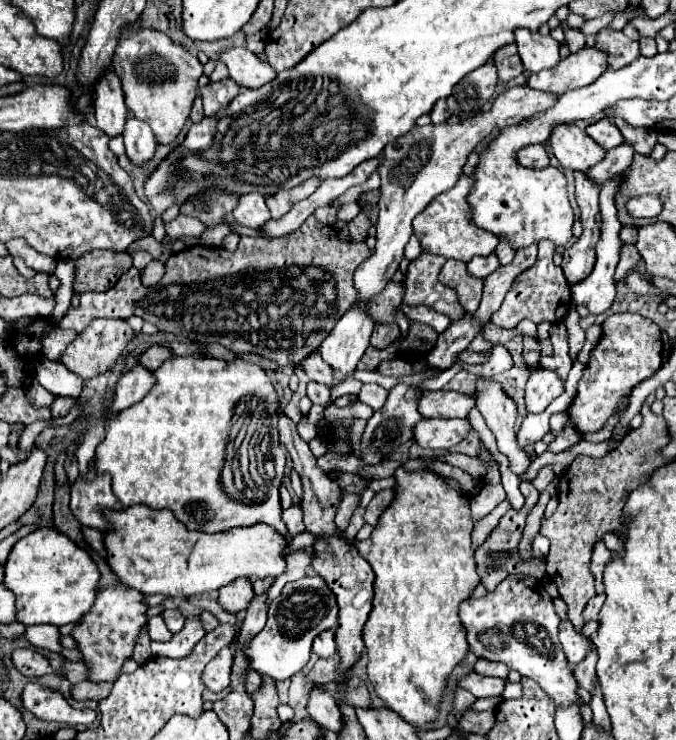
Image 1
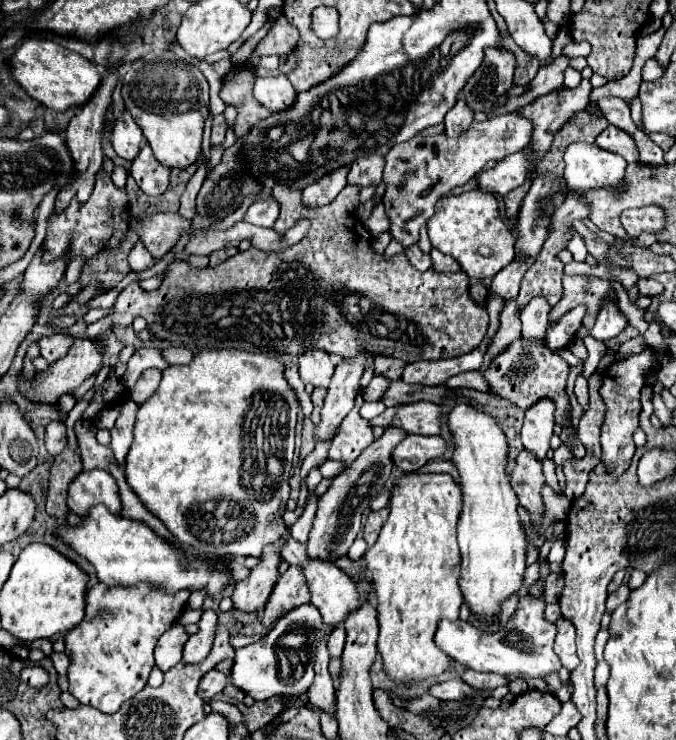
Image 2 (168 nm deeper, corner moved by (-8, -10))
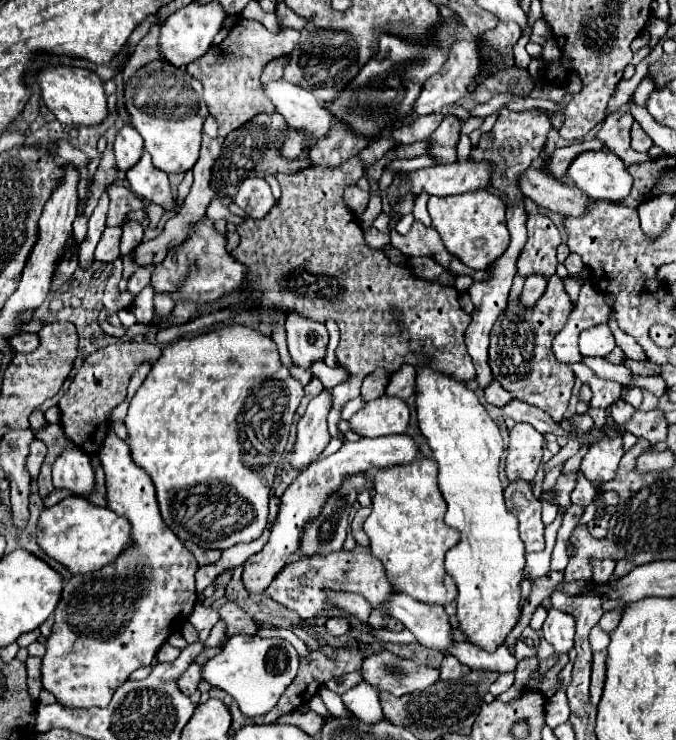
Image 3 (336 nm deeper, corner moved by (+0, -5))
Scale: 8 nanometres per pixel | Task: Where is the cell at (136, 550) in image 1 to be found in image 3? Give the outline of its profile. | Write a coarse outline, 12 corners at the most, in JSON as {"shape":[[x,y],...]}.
{"shape":[[85,497],[45,507],[37,543],[91,573],[131,541],[131,525]]}

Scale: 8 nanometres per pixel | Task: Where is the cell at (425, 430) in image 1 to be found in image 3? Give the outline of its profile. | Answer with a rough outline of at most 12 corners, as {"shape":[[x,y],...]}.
{"shape":[[409,435],[343,443],[283,493],[265,547],[247,559],[259,595],[299,553],[305,525],[347,477],[409,463]]}

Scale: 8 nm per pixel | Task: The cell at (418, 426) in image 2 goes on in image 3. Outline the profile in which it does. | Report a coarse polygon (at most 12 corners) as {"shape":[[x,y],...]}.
{"shape":[[373,399],[349,419],[361,437],[403,433],[409,407]]}

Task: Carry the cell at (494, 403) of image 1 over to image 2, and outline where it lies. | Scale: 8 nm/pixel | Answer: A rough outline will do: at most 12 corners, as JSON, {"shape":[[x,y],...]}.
{"shape":[[521,450],[511,472],[519,504],[539,524],[543,514],[541,462]]}

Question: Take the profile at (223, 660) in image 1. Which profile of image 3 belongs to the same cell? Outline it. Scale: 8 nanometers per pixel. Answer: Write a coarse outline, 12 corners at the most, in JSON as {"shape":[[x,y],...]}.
{"shape":[[191,663],[177,685],[183,695],[193,695],[201,681],[201,665]]}

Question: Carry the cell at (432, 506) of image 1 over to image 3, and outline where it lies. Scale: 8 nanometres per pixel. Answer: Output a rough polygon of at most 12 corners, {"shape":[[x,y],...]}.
{"shape":[[435,459],[375,475],[365,533],[397,591],[447,605]]}

